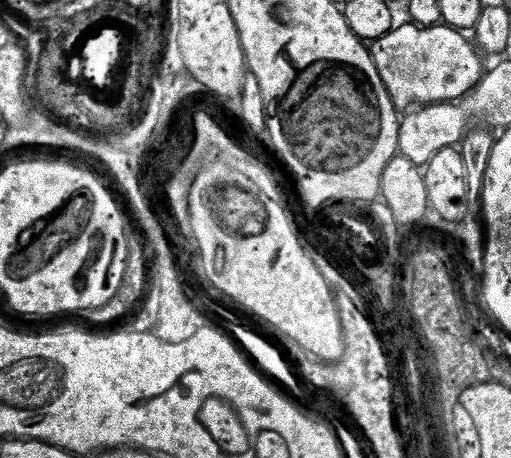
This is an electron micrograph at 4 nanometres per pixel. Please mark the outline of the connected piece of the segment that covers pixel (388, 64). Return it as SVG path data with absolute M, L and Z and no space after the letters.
M398 23L371 44L375 70L379 70L379 78L383 78L383 86L387 86L394 104L398 109L409 110L414 105L464 101L464 96L483 80L483 56L474 41L442 23L430 28L404 23Z

